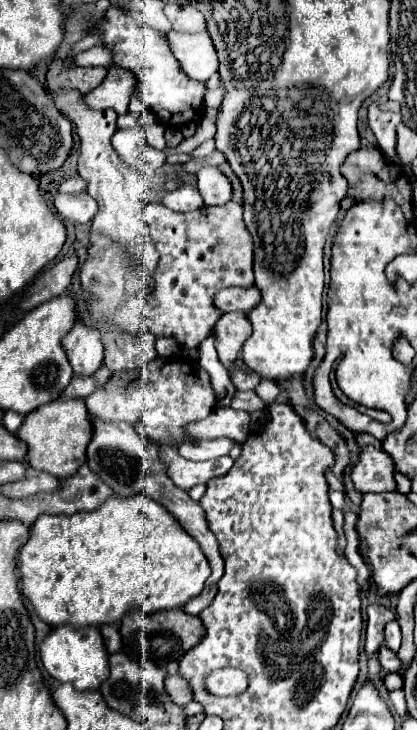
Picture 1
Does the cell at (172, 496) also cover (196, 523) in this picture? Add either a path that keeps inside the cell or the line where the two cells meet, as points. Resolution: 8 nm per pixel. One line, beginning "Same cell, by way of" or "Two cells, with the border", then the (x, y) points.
Same cell, by way of (185, 510)

